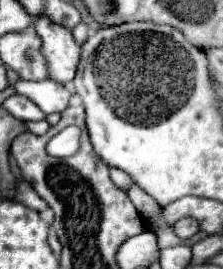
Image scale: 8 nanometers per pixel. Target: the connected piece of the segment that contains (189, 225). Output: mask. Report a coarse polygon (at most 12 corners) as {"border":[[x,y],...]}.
{"border":[[180,220],[174,234],[188,240],[198,232],[196,220]]}

